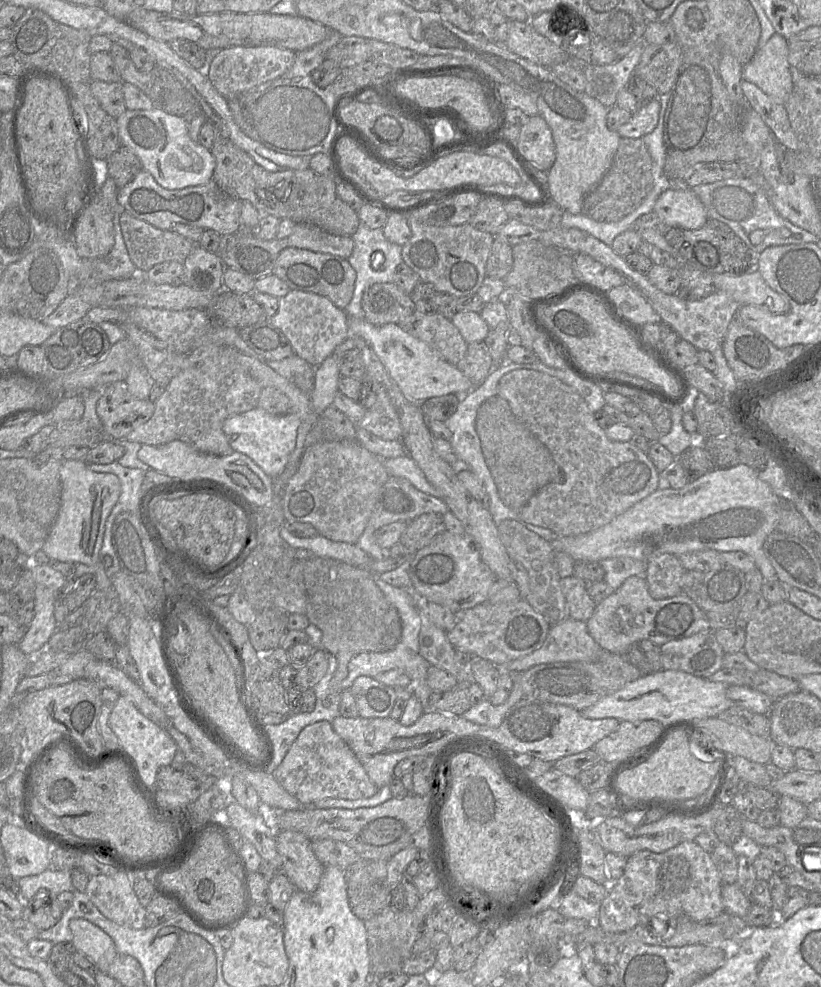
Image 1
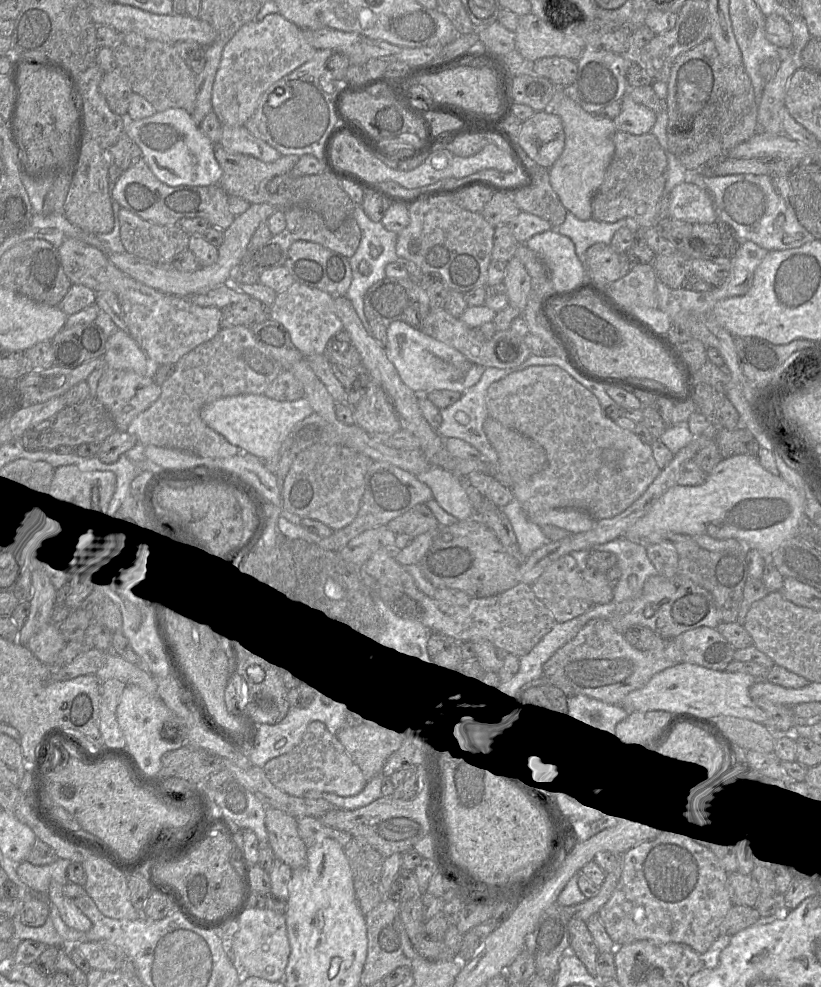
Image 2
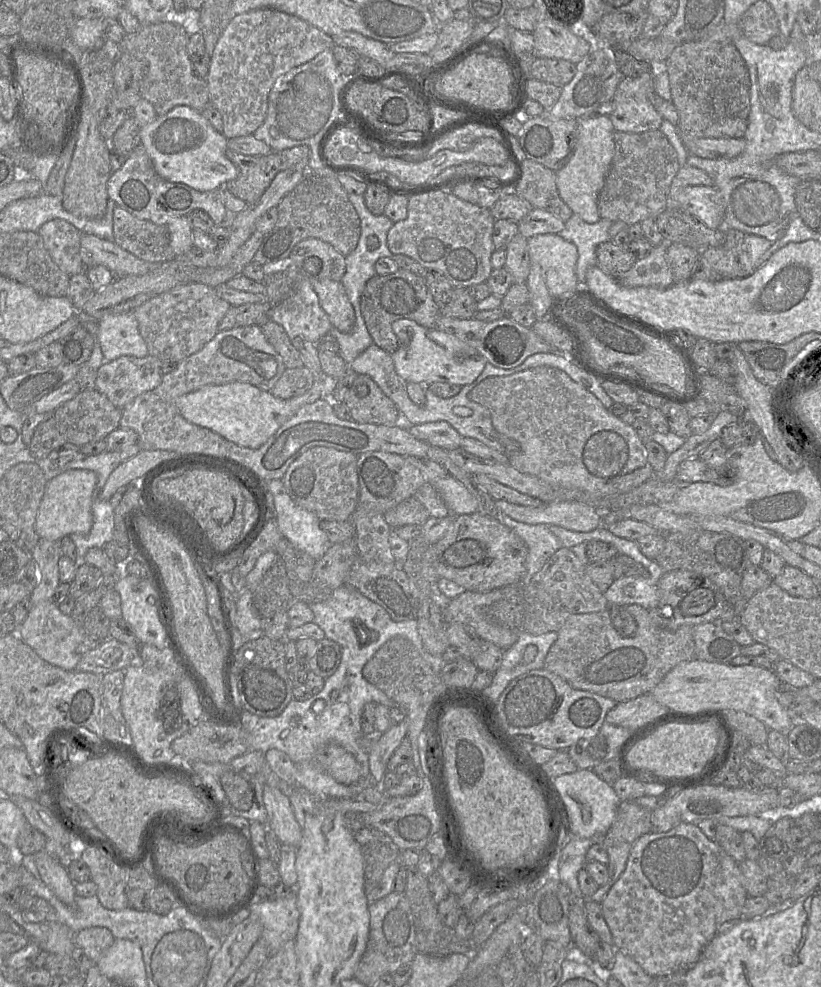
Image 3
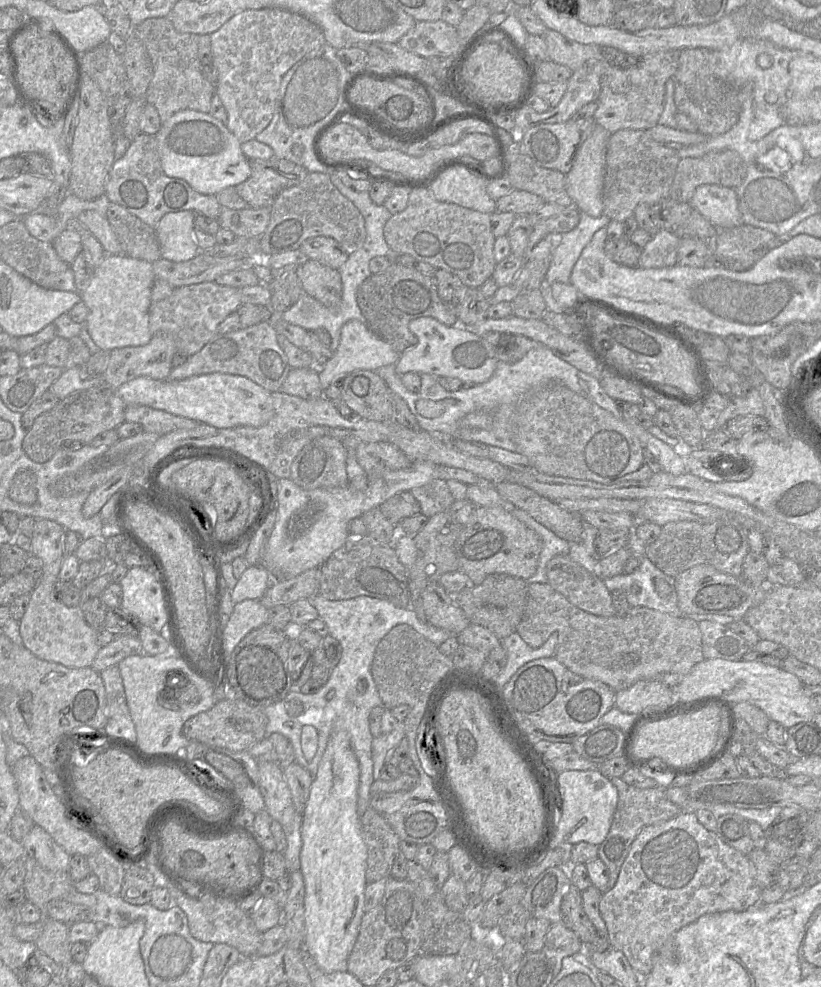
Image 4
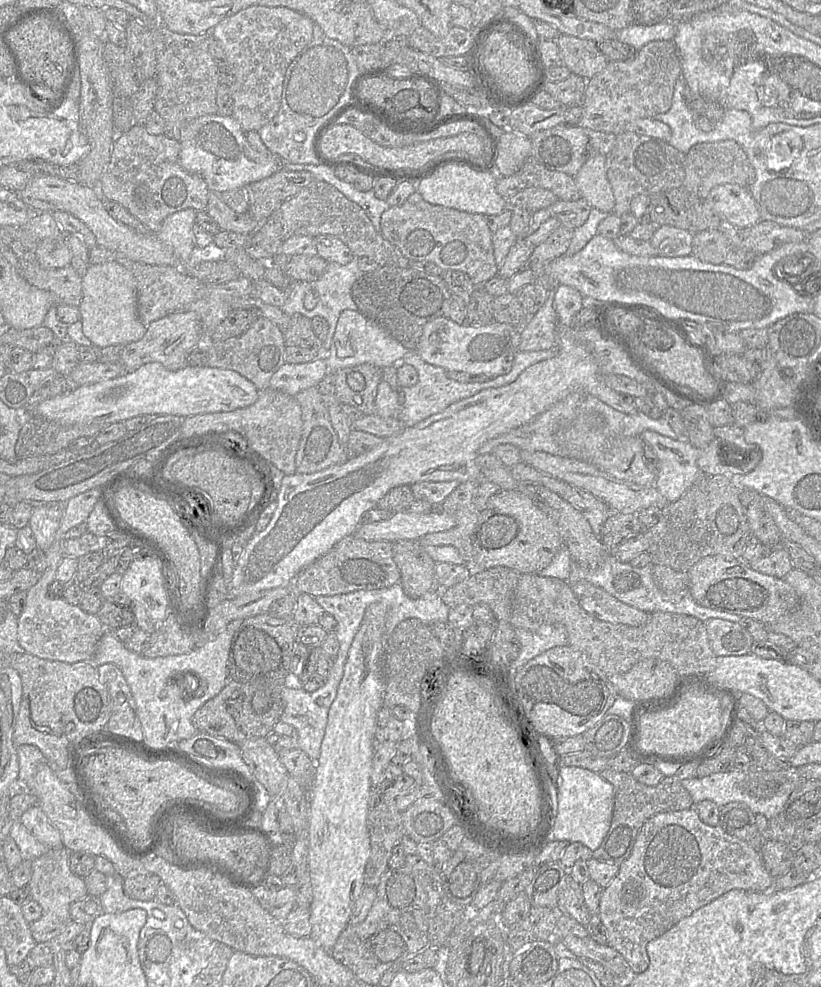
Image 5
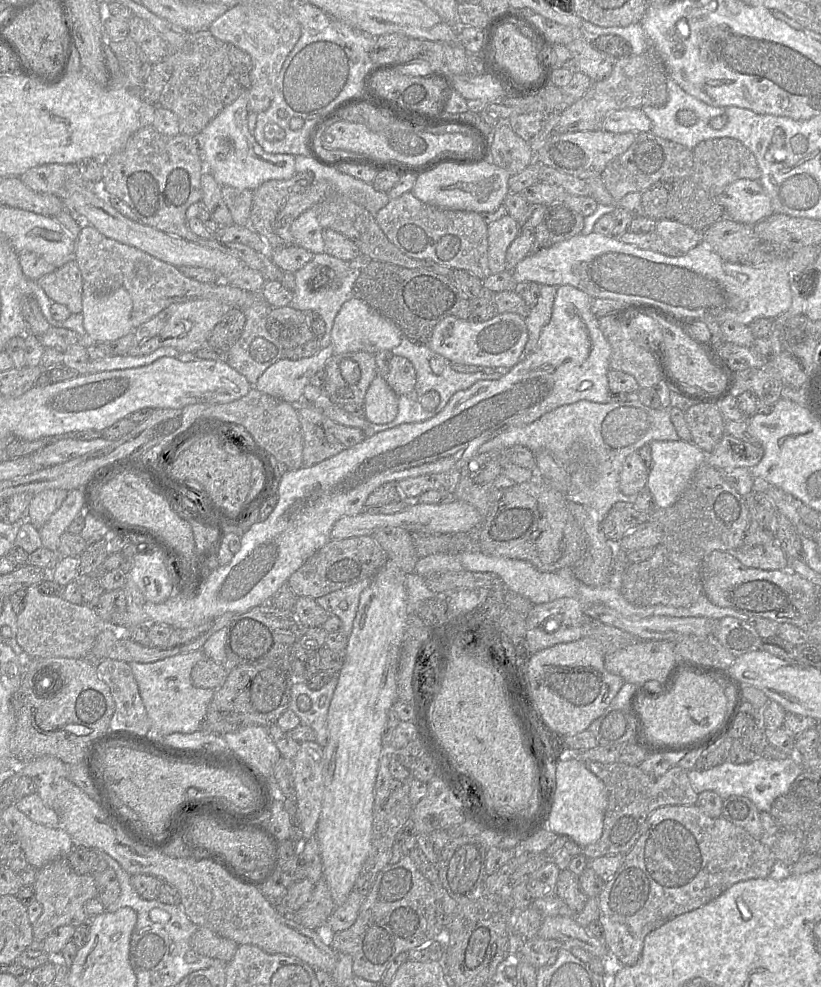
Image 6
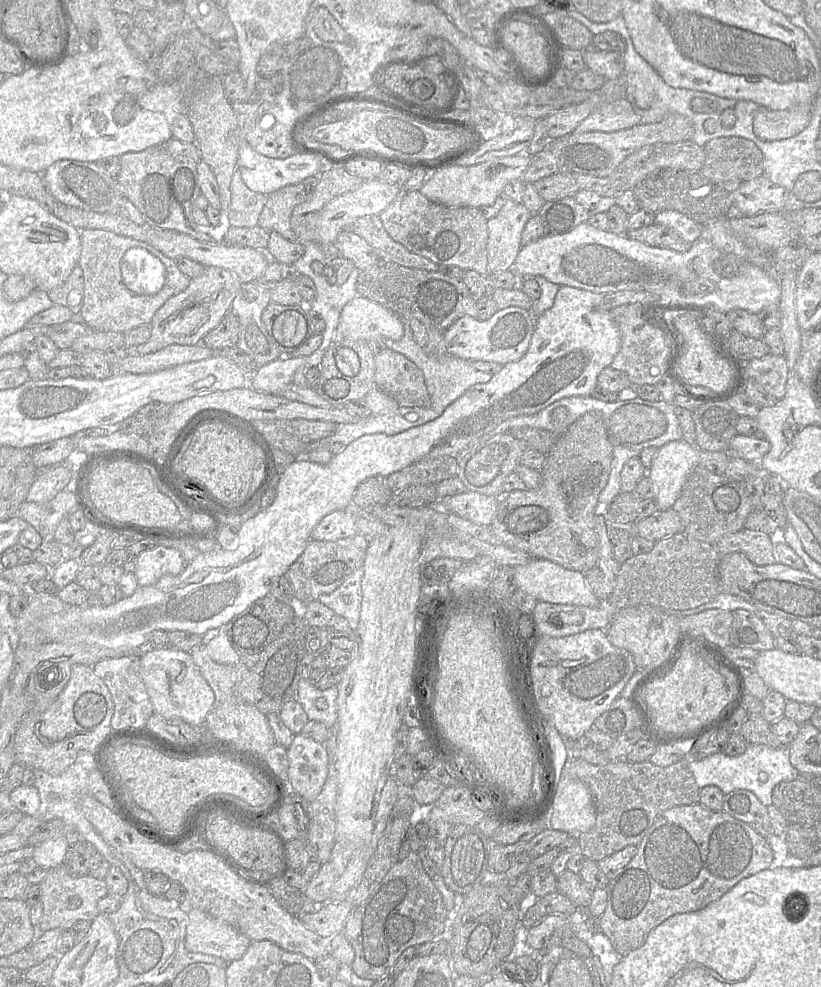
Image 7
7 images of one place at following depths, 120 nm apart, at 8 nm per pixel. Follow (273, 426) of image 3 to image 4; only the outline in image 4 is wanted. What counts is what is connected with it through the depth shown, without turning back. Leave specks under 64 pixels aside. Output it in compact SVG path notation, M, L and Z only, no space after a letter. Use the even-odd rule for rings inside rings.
M359 320L346 322L341 329L340 342L336 351L322 365L317 366L321 389L324 391L331 384L333 379L340 374L349 374L355 370L373 370L396 364L400 354L394 351L391 346L369 330L366 323ZM218 372L192 376L180 381L155 380L141 376L122 384L114 393L124 402L126 407L149 406L216 428L260 427L265 425L274 415L272 392L245 376Z

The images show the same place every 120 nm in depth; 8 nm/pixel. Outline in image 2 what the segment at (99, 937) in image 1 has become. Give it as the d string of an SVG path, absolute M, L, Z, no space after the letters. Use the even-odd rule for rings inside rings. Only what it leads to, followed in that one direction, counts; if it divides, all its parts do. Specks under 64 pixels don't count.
M51 881L47 901L57 907L62 920L67 926L79 931L88 931L92 927L92 922L75 905L73 899L64 895L63 887L64 885Z

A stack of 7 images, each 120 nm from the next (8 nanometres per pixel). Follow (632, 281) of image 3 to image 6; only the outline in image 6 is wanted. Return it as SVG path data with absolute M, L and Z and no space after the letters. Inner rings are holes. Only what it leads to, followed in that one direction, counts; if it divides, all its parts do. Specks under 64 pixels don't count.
M667 219L658 220L655 231L669 246L681 254L687 253L703 240L703 232Z

